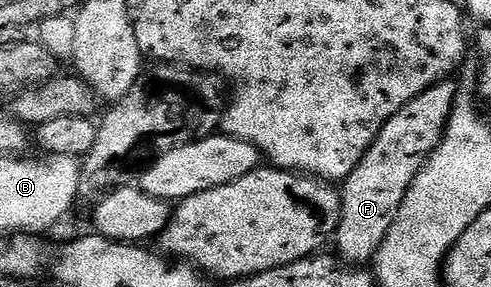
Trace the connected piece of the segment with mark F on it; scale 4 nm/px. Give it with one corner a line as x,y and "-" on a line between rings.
447,79
423,90
419,98
411,98
411,102
379,130
359,166
355,166
340,185
341,217
337,223
335,252
346,265
368,265
379,246
383,246
383,238
387,238
387,230
391,230
391,222
395,222
395,214
399,214
399,206
411,182
429,161
429,155
437,149
437,143
445,133
458,91
458,85

